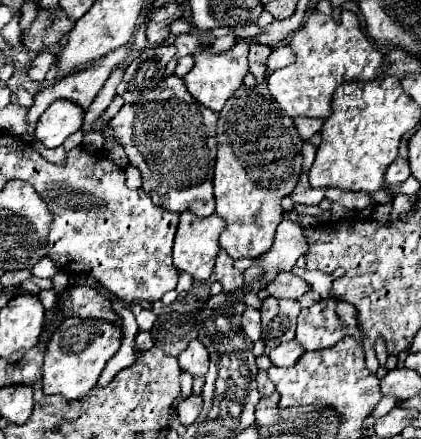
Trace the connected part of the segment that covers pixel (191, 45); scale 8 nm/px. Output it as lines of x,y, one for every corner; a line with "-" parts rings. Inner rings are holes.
181,34
181,36
177,36
177,38
175,38
173,46
175,46
177,54
173,56
173,60
171,60
169,68
165,70
165,78
167,78
167,76
171,76
171,74
175,74
175,66
177,66
177,62
179,62
179,58
183,58
183,56
189,56
189,54
197,52
197,46
199,46
199,42
197,42
197,40
199,40
199,38
197,38
195,34

